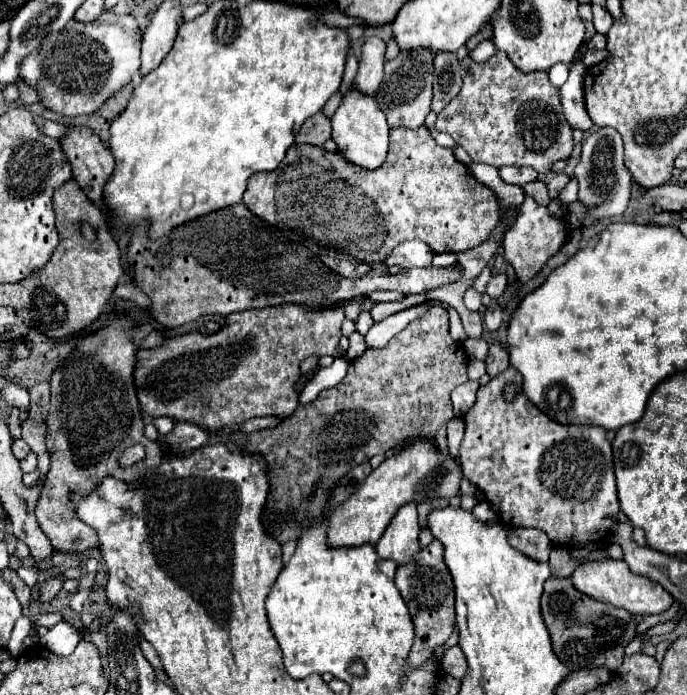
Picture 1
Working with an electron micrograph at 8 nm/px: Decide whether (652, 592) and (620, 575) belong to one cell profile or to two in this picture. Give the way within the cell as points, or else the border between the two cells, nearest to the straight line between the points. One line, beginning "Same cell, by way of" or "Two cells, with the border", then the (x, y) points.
Same cell, by way of (648, 590)

